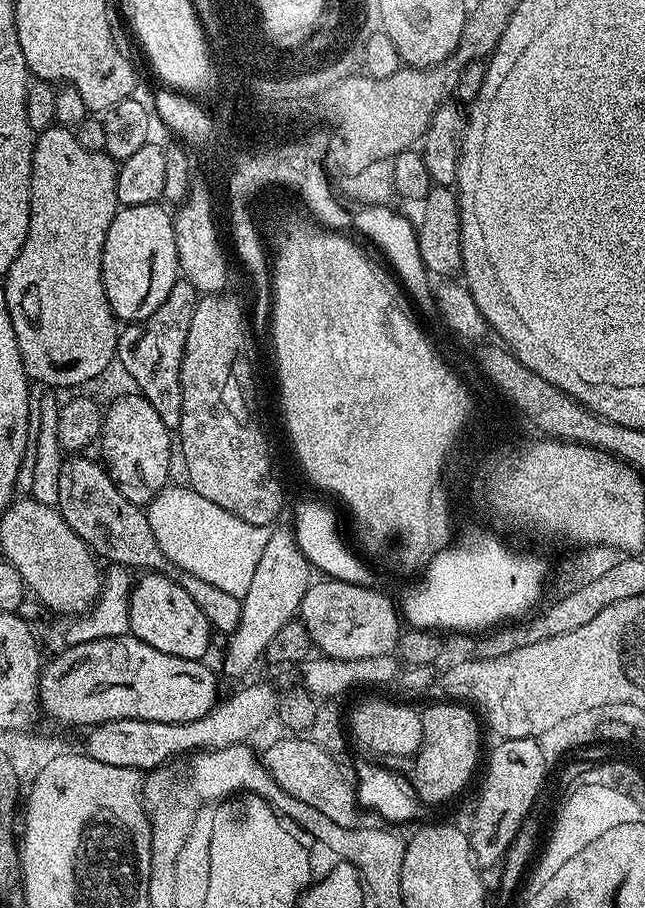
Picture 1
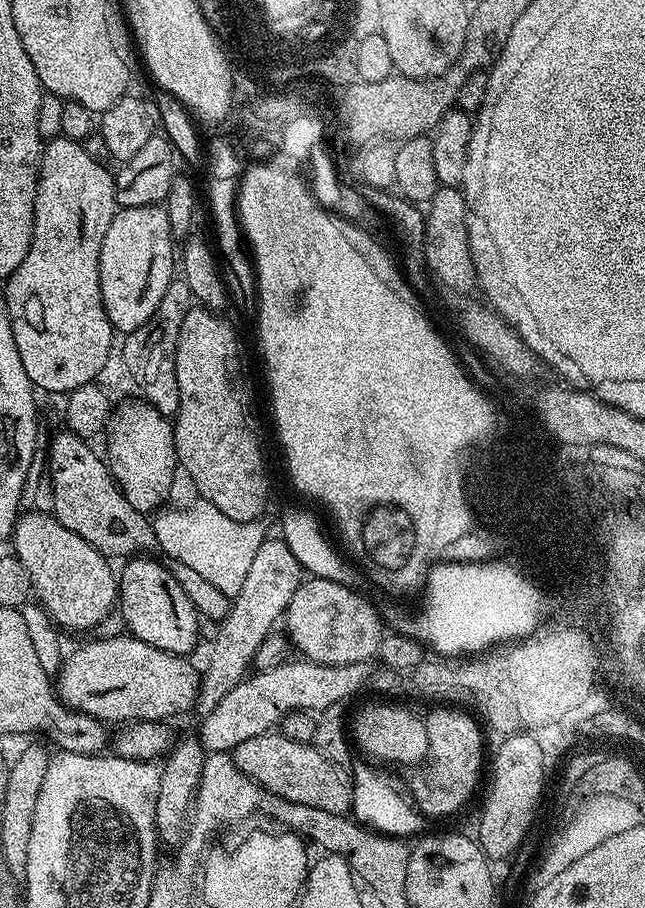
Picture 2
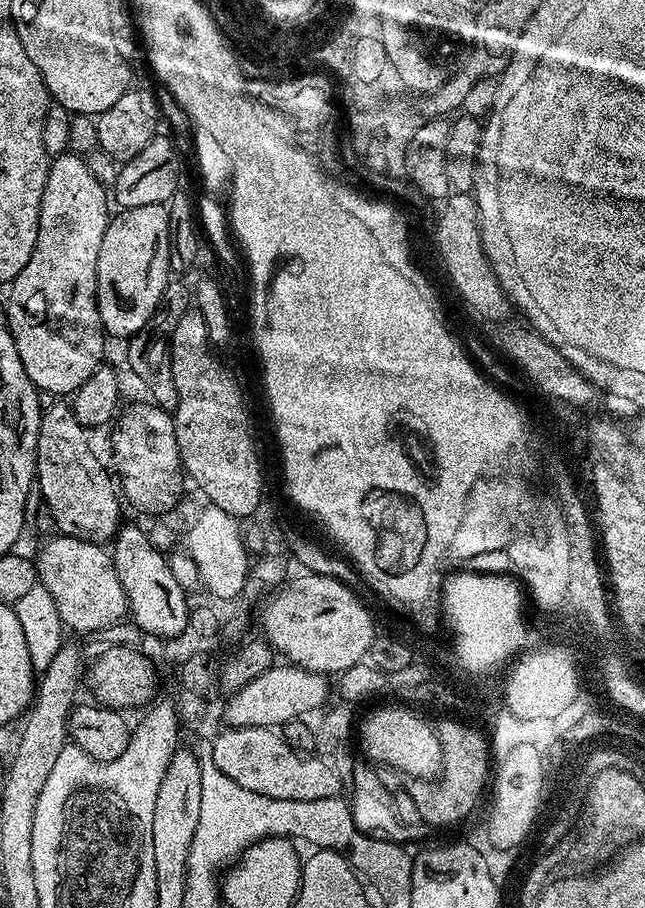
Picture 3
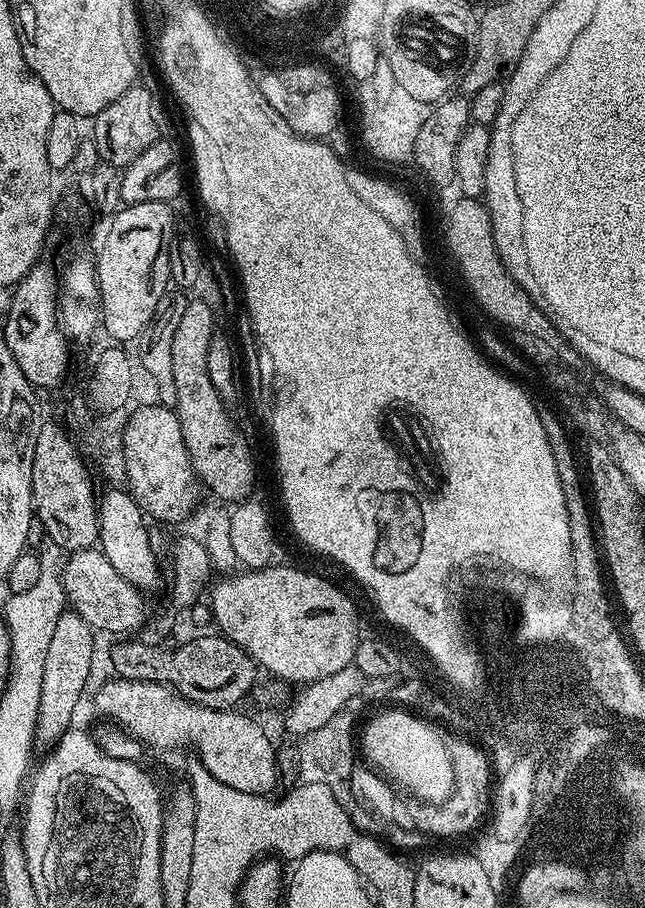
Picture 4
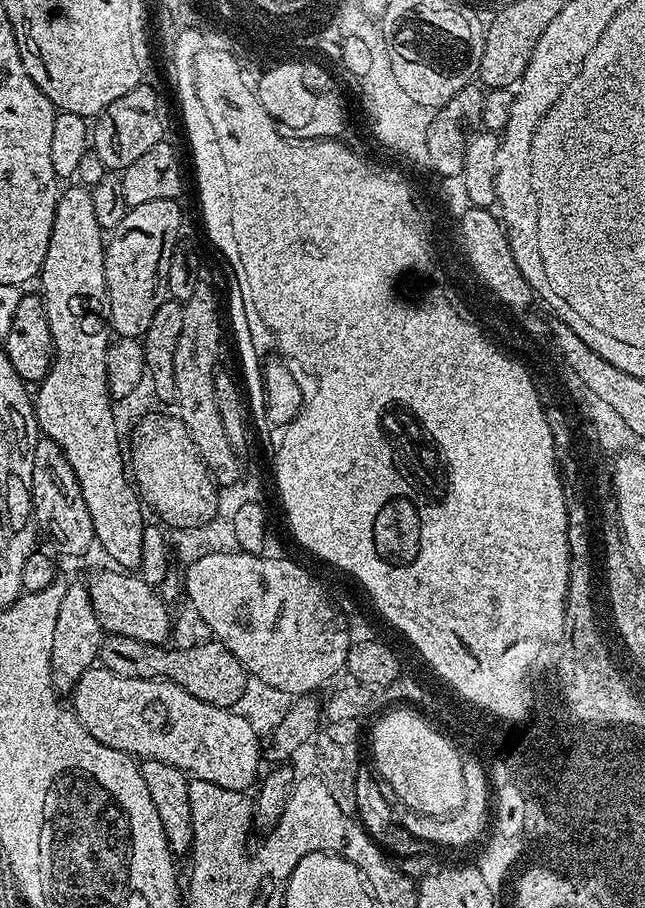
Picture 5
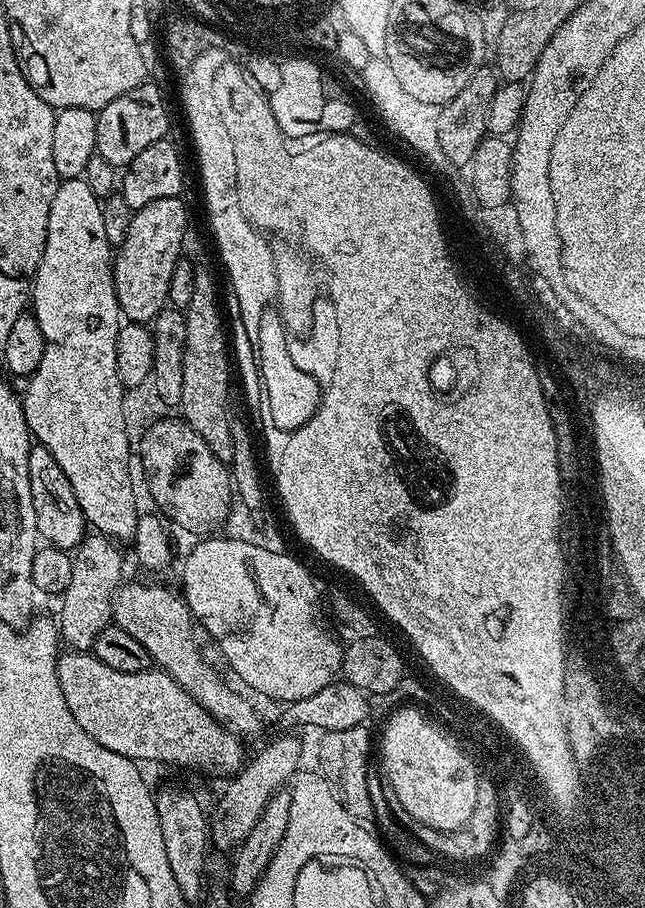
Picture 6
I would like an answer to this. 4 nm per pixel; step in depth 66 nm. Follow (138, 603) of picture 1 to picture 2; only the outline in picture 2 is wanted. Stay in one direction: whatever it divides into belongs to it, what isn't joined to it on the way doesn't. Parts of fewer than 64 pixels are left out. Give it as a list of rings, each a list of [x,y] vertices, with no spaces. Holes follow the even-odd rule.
[[[144,554],[134,555],[124,564],[124,569],[119,569],[118,612],[123,627],[158,650],[187,657],[200,636],[202,617],[165,565],[160,560],[148,559],[152,558]]]

